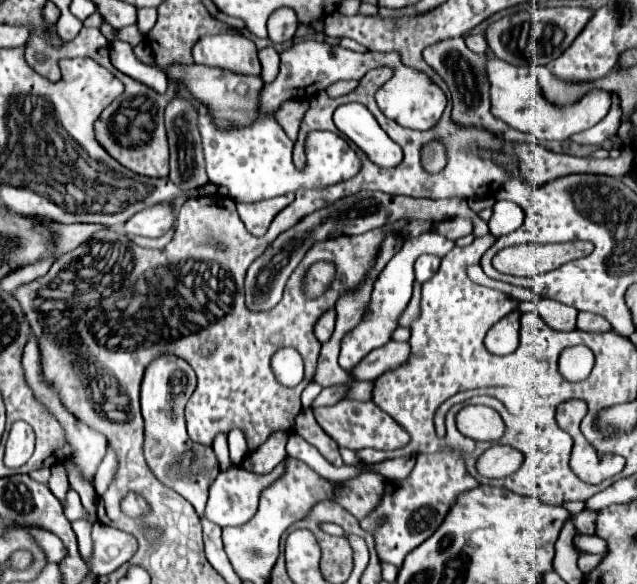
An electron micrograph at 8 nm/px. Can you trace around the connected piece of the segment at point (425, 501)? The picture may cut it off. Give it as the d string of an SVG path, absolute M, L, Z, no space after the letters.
M419 454L409 478L387 482L383 502L375 512L361 520L361 528L373 534L379 560L395 564L399 568L403 564L403 558L439 528L461 490L465 492L475 486L479 486L477 480L467 474L461 458L457 458L455 454Z

